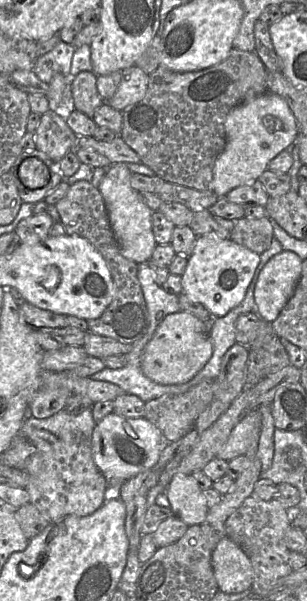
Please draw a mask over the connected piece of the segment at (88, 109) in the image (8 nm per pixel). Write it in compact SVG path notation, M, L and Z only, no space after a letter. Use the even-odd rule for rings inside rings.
M81 71L73 77L71 91L75 110L78 110L92 118L95 110L104 100L96 87L97 77L94 72Z

